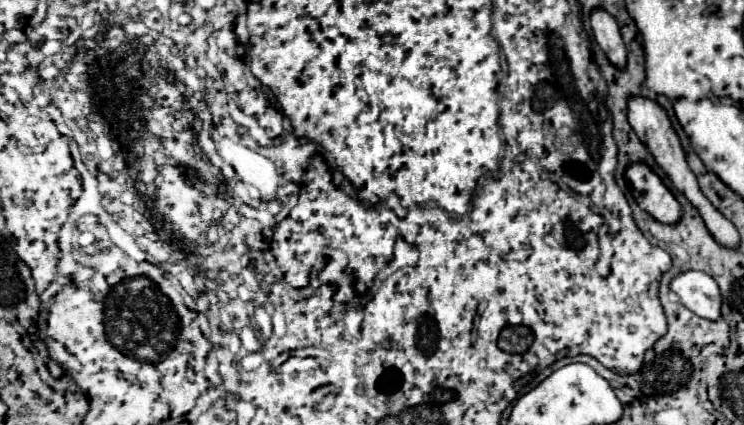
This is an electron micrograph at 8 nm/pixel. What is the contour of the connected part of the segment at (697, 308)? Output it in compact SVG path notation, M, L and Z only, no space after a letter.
M697 270L683 272L673 278L671 290L693 314L707 320L717 320L721 316L721 292L709 274Z

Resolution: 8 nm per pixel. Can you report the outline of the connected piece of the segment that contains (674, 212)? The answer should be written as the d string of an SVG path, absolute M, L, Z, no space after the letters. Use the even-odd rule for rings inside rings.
M633 164L627 170L629 188L641 210L649 212L659 222L679 222L681 206L675 196L663 186L659 176L645 164Z

